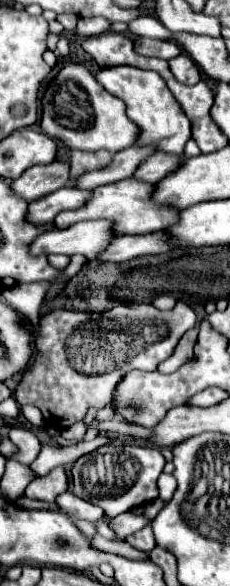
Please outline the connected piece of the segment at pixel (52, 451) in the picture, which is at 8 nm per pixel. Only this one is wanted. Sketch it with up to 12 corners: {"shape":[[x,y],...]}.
{"shape":[[105,435],[71,447],[44,444],[31,469],[47,475],[53,467],[107,445]]}

